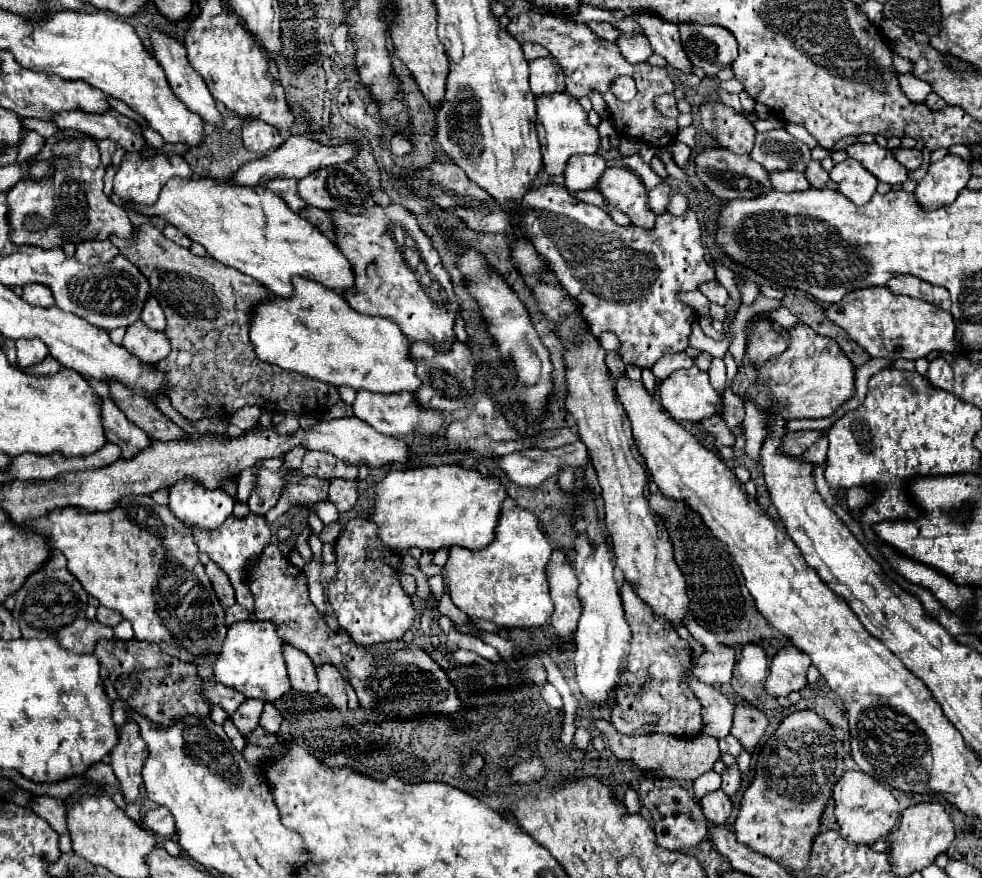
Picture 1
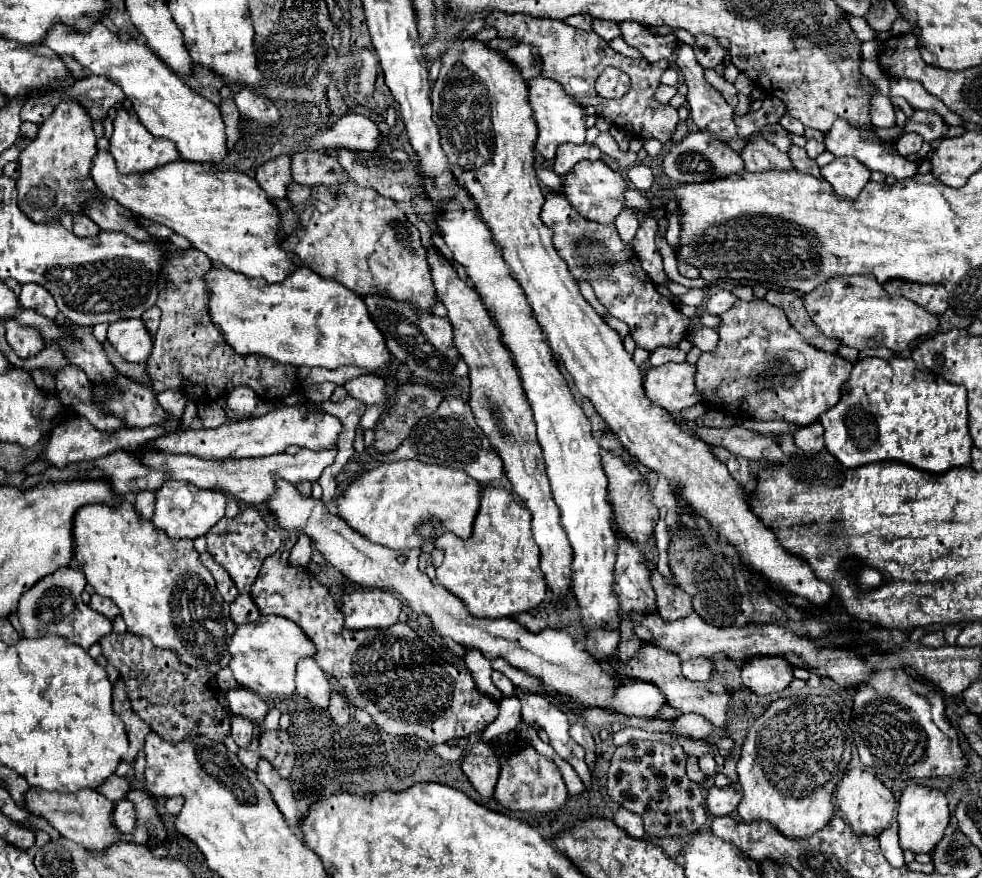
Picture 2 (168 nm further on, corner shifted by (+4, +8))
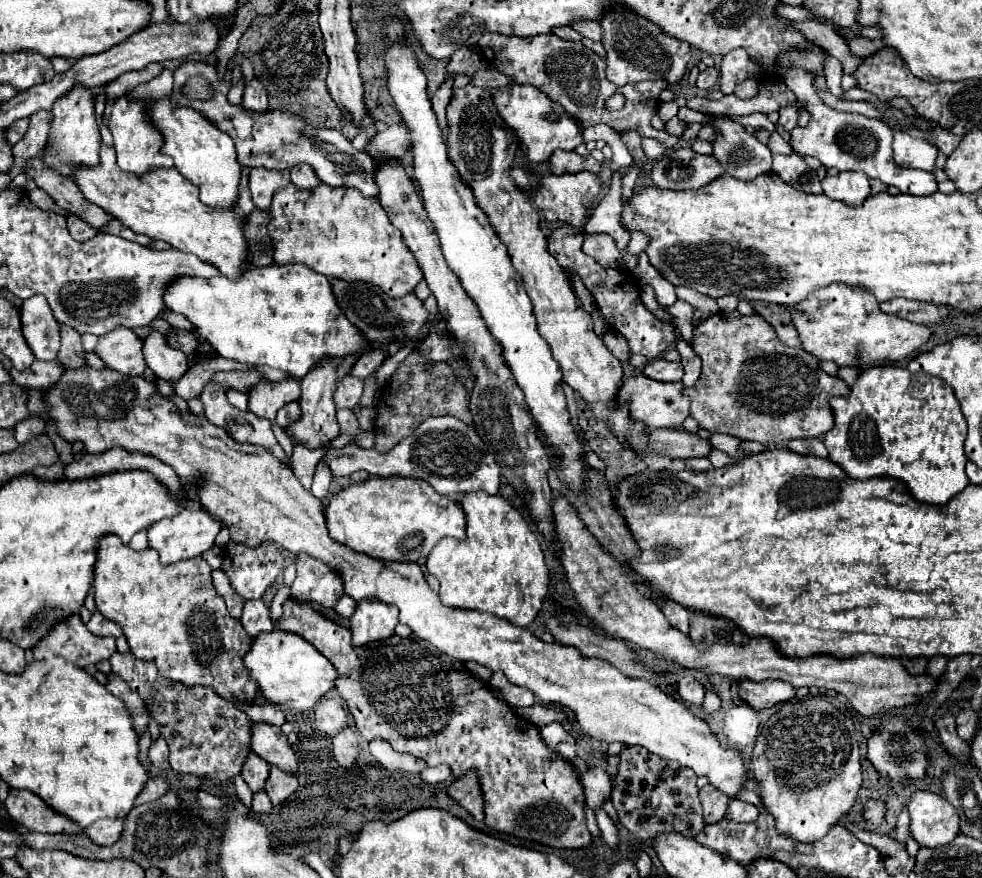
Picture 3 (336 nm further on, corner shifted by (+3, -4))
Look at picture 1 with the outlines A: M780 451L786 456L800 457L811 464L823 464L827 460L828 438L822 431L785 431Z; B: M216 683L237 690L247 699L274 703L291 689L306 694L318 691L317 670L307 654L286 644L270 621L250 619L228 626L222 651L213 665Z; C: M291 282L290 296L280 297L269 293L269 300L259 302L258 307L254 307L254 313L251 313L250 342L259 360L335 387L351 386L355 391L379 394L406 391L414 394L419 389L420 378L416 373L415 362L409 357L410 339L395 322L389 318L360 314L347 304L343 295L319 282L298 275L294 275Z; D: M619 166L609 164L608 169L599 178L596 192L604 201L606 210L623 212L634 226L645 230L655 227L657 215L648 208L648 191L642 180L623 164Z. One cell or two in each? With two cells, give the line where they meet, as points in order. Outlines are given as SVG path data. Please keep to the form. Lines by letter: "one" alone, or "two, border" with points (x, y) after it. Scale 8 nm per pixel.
A: two, border (824, 436), (815, 441), (801, 457)
B: two, border (286, 644), (282, 648), (282, 654), (292, 688)
C: one
D: one

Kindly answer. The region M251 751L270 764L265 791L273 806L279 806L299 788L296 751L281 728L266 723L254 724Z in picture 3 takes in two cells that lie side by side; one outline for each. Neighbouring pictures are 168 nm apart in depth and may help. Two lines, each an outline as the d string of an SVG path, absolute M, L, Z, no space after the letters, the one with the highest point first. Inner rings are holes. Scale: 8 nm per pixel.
M255 723L252 730L251 751L268 764L297 777L299 764L296 751L288 743L287 735L283 734L278 726Z
M270 765L270 773L267 780L266 794L270 797L273 806L279 806L287 801L291 794L295 794L299 788L297 777L284 773L280 768Z

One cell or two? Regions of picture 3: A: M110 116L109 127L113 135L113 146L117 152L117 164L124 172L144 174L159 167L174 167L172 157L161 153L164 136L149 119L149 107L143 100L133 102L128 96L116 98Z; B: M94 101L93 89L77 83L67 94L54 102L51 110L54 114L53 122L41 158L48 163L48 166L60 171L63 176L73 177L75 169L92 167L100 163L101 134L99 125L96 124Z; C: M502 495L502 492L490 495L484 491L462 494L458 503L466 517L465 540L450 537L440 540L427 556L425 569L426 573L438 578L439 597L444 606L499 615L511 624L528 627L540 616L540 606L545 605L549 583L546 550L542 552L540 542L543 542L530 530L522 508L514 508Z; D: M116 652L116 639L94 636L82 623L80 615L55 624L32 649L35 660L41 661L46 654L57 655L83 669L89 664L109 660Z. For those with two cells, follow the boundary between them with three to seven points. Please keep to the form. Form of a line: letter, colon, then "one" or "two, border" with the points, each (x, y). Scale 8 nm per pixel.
A: one
B: one
C: one
D: one

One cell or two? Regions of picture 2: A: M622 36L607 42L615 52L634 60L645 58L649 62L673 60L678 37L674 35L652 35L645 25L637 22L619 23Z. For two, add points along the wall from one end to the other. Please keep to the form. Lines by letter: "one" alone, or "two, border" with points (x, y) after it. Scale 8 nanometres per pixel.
A: two, border (622, 36), (622, 39), (628, 45), (634, 47), (644, 57)

